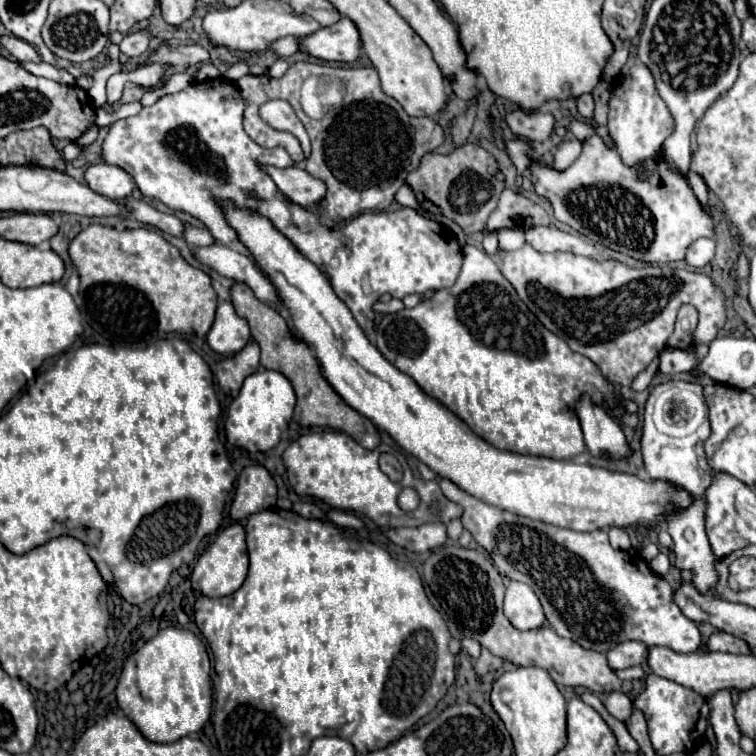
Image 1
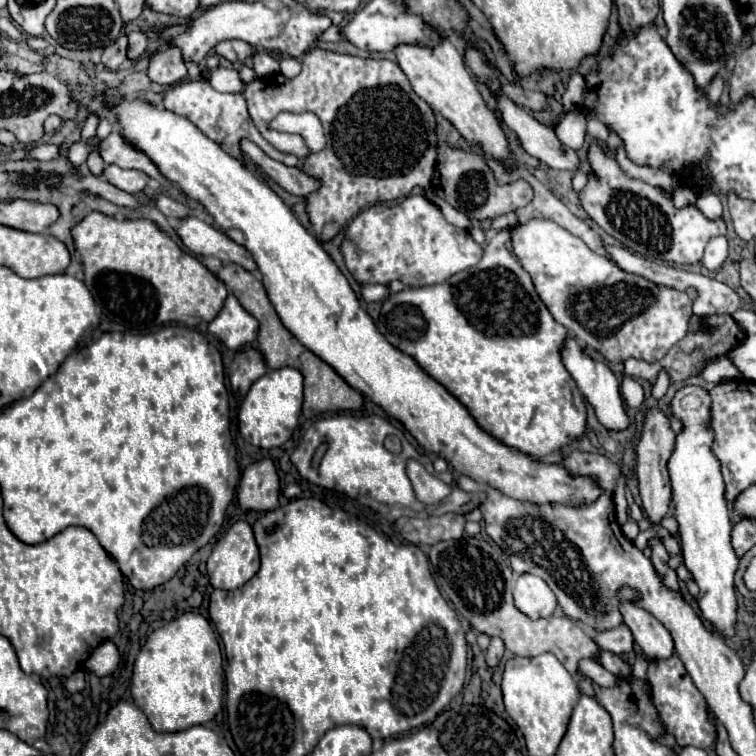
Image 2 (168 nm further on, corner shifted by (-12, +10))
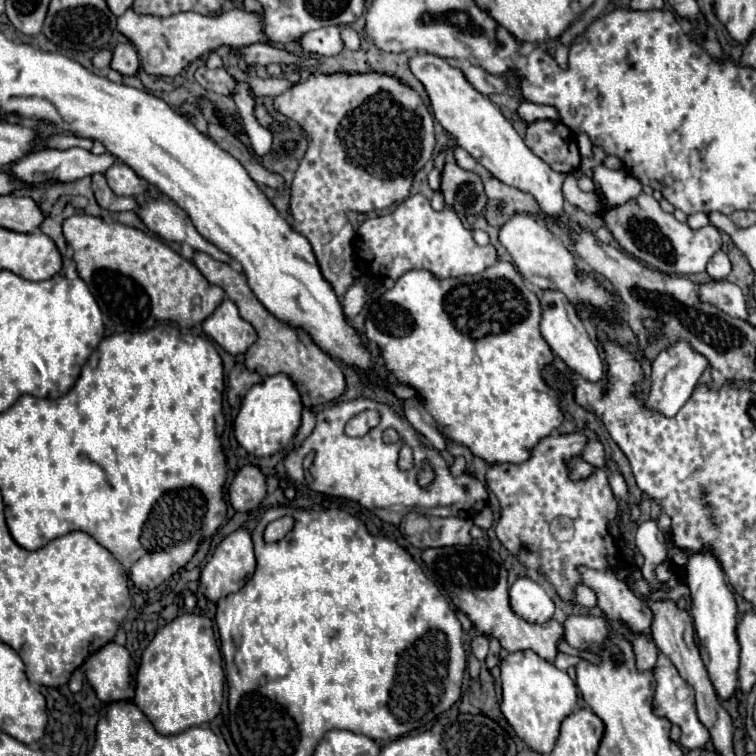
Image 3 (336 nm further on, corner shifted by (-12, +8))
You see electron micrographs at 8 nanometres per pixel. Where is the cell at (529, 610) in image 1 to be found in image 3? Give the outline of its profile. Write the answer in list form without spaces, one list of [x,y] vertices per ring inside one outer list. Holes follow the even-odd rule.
[[[518,578],[510,588],[512,610],[526,622],[546,622],[554,614],[554,602],[540,582],[532,578]]]

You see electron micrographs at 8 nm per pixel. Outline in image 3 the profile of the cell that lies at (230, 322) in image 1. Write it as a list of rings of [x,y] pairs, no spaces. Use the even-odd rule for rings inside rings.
[[[228,298],[216,308],[216,312],[212,312],[212,316],[204,320],[202,328],[206,334],[210,334],[210,338],[214,338],[226,352],[234,356],[246,352],[248,346],[252,346],[258,338],[254,326],[240,316],[236,304]]]

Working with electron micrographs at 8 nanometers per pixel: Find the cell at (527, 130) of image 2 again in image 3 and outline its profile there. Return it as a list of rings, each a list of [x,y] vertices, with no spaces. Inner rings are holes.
[[[604,164],[592,168],[592,180],[596,186],[596,196],[610,206],[624,204],[624,200],[636,198],[642,190],[634,176],[624,174],[624,170],[610,170]]]

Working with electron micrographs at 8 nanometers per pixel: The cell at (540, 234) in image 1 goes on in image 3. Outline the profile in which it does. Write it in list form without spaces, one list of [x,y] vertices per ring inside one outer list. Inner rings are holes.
[[[712,280],[706,284],[698,284],[698,300],[720,308],[732,318],[742,318],[742,320],[748,318],[746,300],[744,300],[742,290],[728,280],[720,280],[720,282]]]

